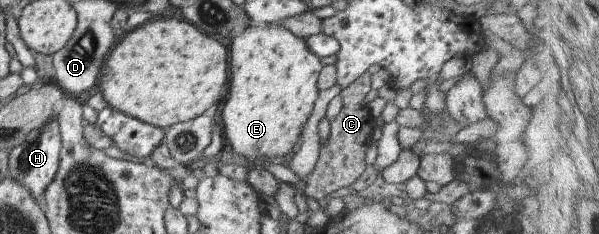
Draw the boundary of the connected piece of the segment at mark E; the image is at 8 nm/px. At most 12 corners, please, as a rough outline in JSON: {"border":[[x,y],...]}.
{"border":[[280,25],[231,43],[218,122],[255,164],[300,145],[321,58]]}

